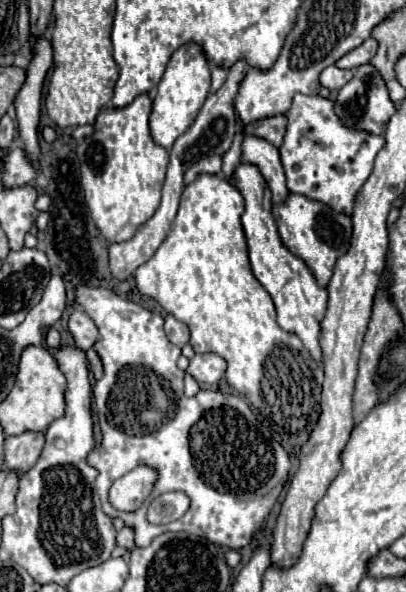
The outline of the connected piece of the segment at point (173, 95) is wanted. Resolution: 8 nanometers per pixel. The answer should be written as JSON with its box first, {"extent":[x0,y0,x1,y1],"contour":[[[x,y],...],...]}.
{"extent":[149,42,211,150],"contour":[[[195,42],[183,44],[181,48],[177,48],[173,52],[173,56],[167,64],[167,70],[157,86],[157,94],[153,98],[153,110],[151,110],[151,118],[149,118],[153,140],[159,146],[169,150],[173,146],[173,142],[193,124],[209,90],[211,90],[211,64],[207,60],[205,50]]]}

